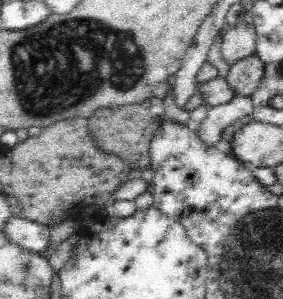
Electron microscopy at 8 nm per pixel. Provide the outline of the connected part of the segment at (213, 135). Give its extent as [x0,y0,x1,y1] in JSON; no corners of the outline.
[194,97,254,147]

